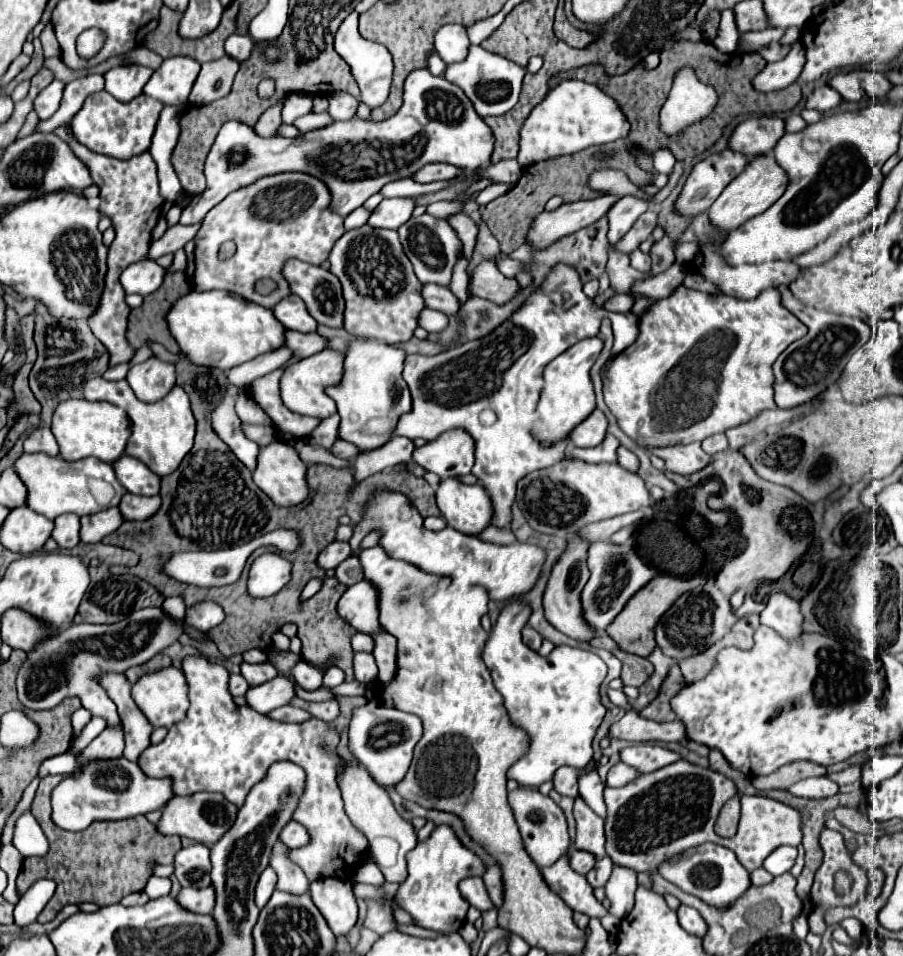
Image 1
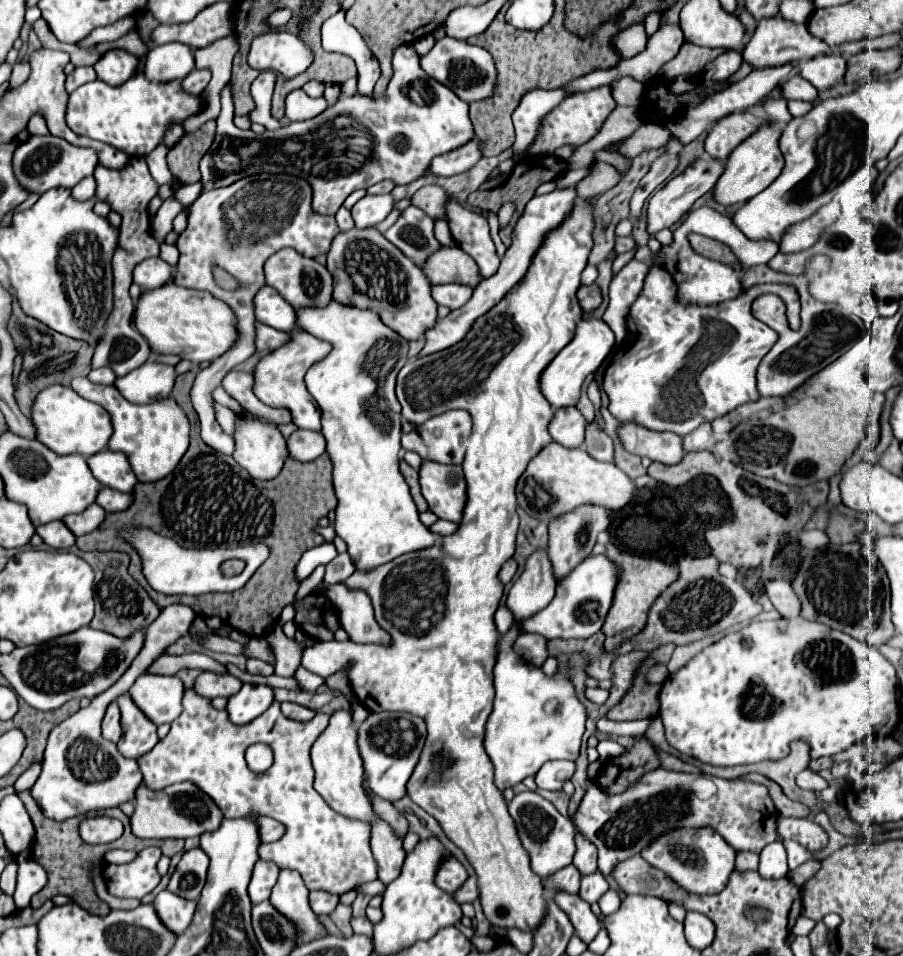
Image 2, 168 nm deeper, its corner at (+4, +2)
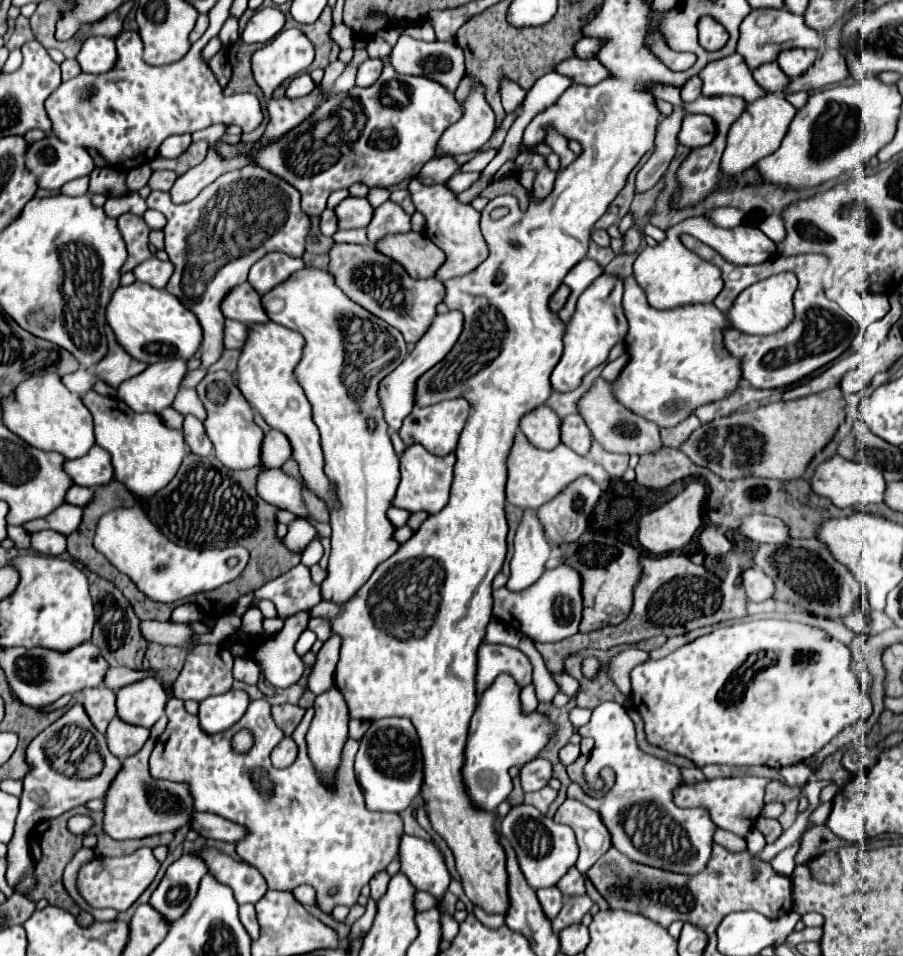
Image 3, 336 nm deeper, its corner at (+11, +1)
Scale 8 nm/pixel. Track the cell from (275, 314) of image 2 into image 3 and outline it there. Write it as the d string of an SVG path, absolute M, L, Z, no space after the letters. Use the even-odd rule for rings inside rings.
M242 283L234 293L226 295L226 301L222 303L222 313L226 313L226 319L234 319L246 325L256 323L268 323L268 315L262 309L262 297L260 293L250 285Z

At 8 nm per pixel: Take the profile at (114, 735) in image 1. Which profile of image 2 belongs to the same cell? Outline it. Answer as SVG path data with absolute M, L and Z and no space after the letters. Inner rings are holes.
M111 702L107 706L105 718L103 718L103 736L111 742L117 742L121 738L121 726L119 726L119 706L117 702Z

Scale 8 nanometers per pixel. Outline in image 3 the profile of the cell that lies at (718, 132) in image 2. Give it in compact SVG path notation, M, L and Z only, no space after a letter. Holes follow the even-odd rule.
M686 115L682 121L682 133L678 133L678 141L690 149L698 149L710 145L716 135L718 129L708 115Z

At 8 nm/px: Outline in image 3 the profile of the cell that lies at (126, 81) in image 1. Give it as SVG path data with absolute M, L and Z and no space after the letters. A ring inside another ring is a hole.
M90 37L84 45L82 51L78 53L78 63L84 73L108 73L114 69L118 61L118 51L112 39L108 37Z

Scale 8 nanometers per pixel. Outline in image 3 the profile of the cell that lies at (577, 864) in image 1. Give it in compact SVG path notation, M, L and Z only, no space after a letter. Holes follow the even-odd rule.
M552 885L552 887L542 887L542 889L536 891L536 895L538 895L538 901L540 901L546 917L554 919L554 917L558 915L558 911L562 909L562 905L564 905L564 903L562 903L564 897L562 897L560 889L558 889L556 885Z

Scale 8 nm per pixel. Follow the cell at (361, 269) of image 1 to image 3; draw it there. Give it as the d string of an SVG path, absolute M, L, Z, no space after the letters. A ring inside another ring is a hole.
M334 243L330 249L328 273L334 283L358 305L384 319L388 325L398 329L406 343L416 343L432 319L436 317L436 305L442 301L444 285L438 279L414 281L400 263L380 253L372 245L354 245L354 243Z

